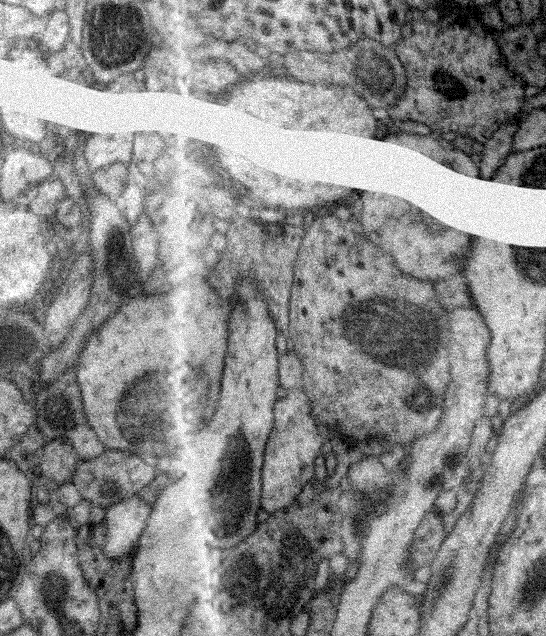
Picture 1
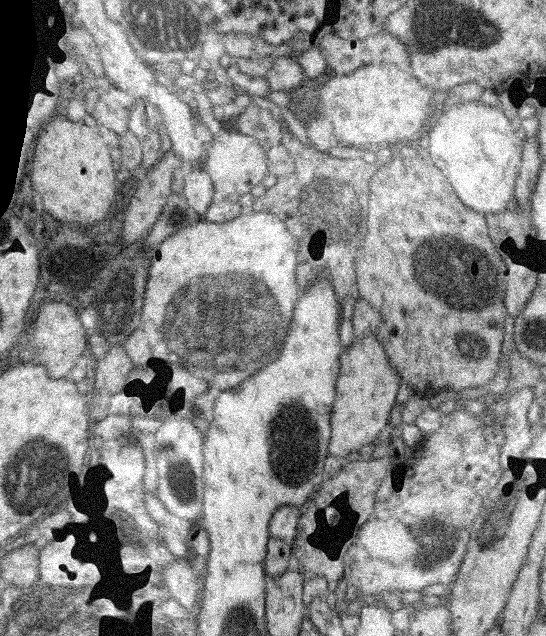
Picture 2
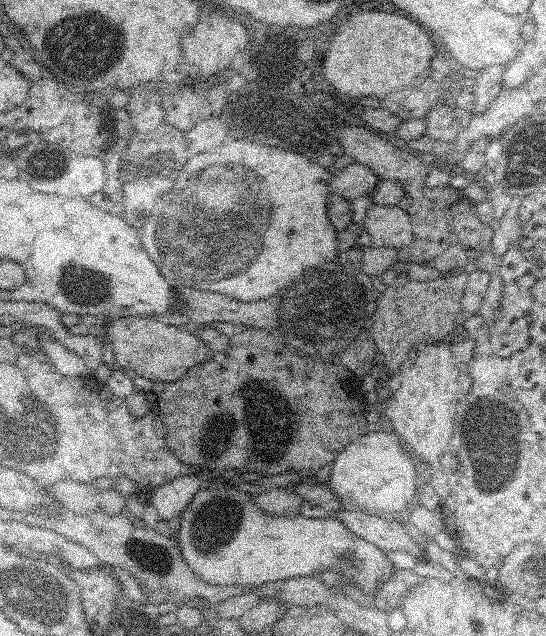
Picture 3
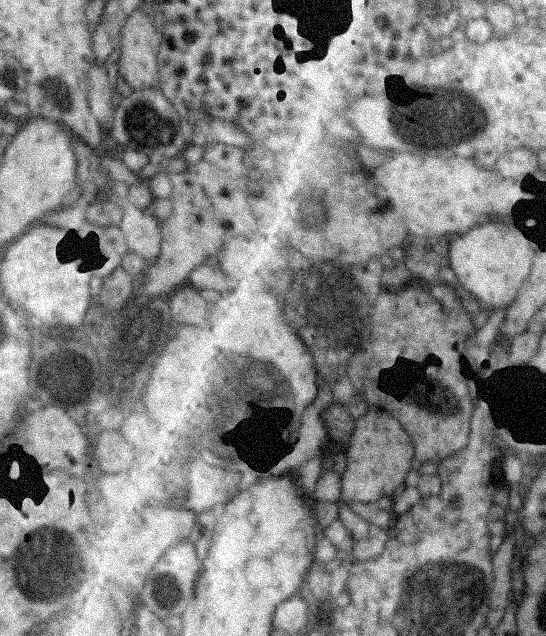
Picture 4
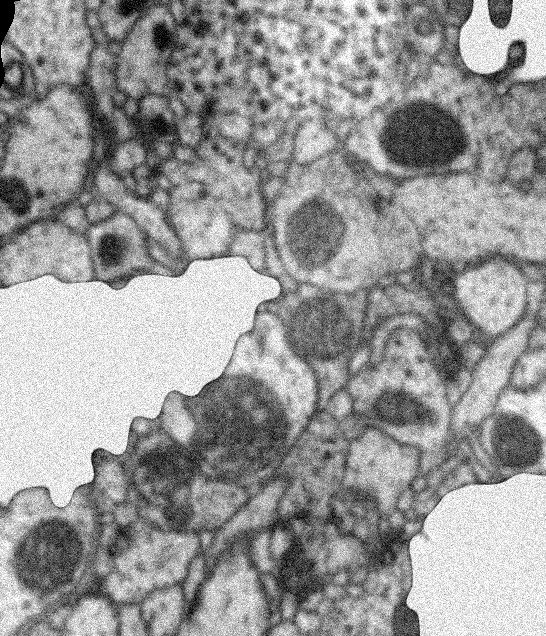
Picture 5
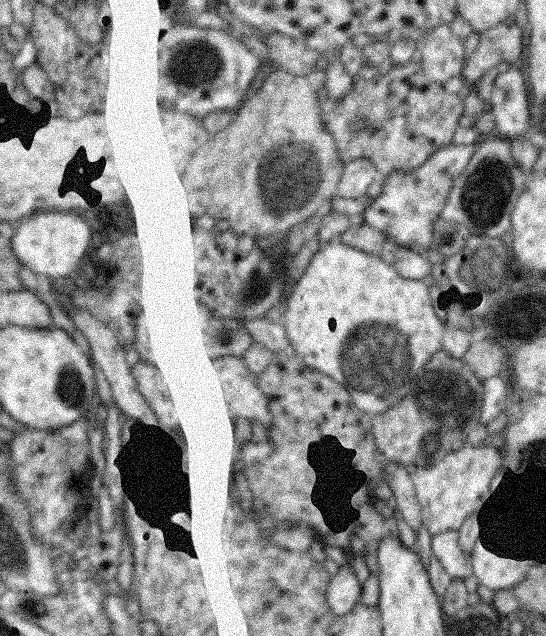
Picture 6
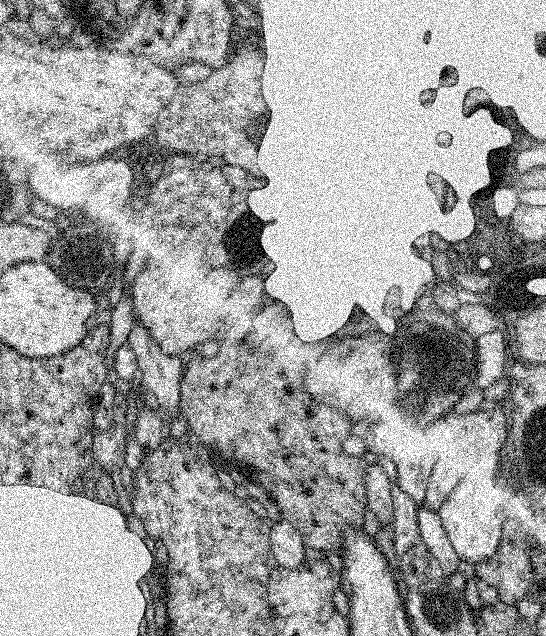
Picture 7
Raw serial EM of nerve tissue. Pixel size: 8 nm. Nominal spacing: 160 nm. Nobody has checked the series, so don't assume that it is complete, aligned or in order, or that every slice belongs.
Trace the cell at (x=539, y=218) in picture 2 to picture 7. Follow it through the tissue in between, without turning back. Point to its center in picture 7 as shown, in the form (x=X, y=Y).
(x=36, y=313)

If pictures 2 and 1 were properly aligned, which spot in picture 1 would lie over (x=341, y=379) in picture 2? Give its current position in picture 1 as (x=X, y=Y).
(x=273, y=435)

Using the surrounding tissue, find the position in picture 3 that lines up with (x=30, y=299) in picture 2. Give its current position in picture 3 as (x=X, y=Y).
(x=254, y=12)

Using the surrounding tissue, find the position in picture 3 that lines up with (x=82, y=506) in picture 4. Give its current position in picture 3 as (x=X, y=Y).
(x=148, y=80)

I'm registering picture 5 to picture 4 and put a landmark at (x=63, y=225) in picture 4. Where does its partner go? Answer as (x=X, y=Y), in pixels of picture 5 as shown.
(x=68, y=224)

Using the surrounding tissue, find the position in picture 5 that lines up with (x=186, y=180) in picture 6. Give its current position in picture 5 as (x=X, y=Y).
(x=429, y=238)

